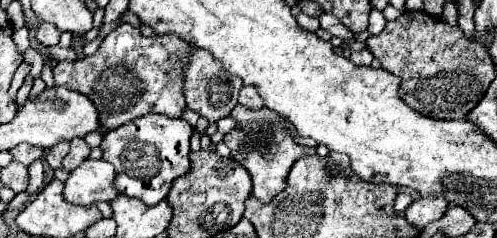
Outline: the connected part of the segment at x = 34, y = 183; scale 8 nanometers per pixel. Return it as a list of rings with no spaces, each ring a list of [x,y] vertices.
[[[42,158],[36,160],[36,162],[28,168],[28,172],[30,172],[30,182],[28,182],[26,192],[28,192],[28,194],[34,194],[36,190],[40,190],[42,180],[44,180],[44,160],[42,160]]]

